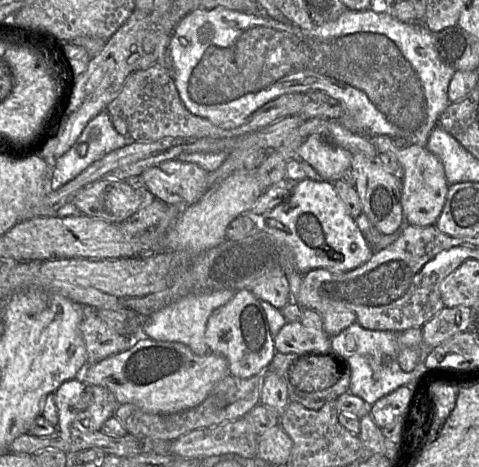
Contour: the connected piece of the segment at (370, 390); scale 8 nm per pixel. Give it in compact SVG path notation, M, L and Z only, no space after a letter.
M355 322L331 337L331 353L343 357L350 367L349 393L371 405L397 388L414 382L415 368L410 372L402 370L392 372L389 366L383 363L383 355L388 355L396 360L403 347L418 349L419 362L424 362L433 348L423 343L421 328L410 328L400 332L368 330Z

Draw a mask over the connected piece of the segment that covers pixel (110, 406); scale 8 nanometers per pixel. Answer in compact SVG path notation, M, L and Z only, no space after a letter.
M77 379L63 382L54 398L58 412L56 429L60 433L71 433L71 429L98 432L119 407L108 389Z

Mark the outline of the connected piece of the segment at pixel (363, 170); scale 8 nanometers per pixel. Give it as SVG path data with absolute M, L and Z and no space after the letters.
M361 153L353 154L350 170L356 173L354 187L361 201L362 213L380 233L390 235L397 232L404 222L401 204L402 182Z

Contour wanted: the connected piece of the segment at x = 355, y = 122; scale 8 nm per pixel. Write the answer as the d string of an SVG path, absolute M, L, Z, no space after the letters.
M216 7L210 10L194 10L186 14L174 28L171 34L169 52L174 68L172 78L182 103L192 114L206 118L218 127L233 129L242 125L256 110L281 95L322 91L337 99L346 108L346 114L338 122L348 130L370 138L378 135L399 136L404 138L409 145L421 147L426 147L428 138L437 126L440 115L450 104L448 88L455 73L451 66L440 59L435 46L434 32L423 25L399 21L390 13L390 9L389 11L377 12L371 7L362 11L346 10L336 20L312 29L284 24L268 16L256 16L224 7Z

